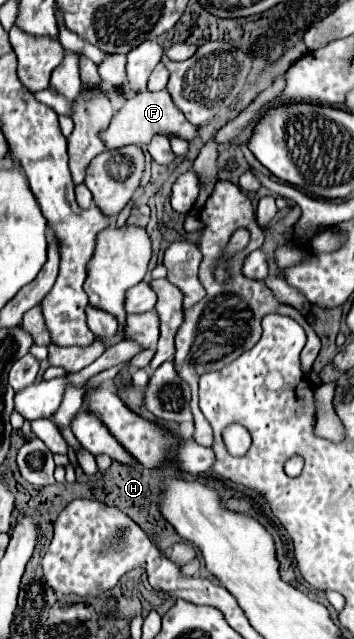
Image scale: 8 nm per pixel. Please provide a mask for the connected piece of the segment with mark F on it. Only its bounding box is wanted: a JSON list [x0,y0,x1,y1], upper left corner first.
[102,90,196,148]

